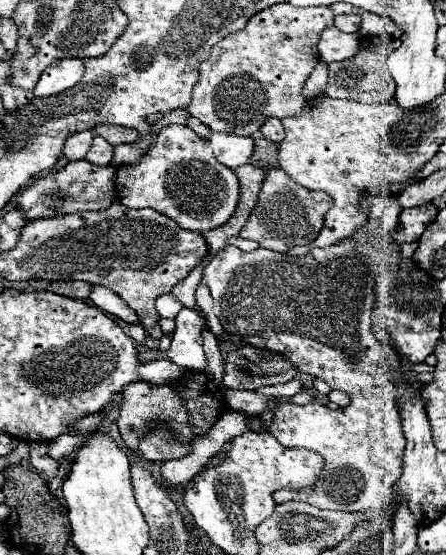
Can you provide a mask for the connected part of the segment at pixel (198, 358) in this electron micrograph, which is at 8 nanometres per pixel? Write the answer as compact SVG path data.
M184 307L175 317L175 333L167 357L179 367L201 371L205 369L205 355L201 355L201 332L206 325L204 317L192 308Z

